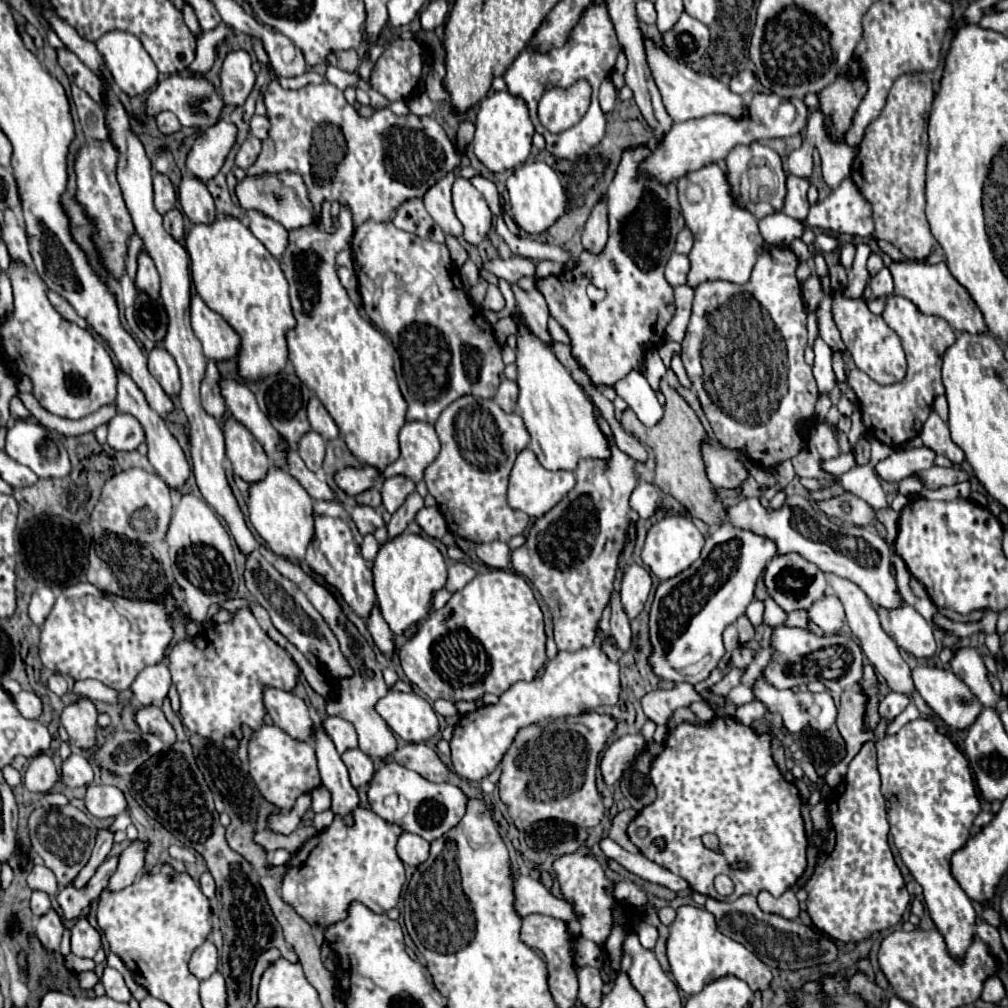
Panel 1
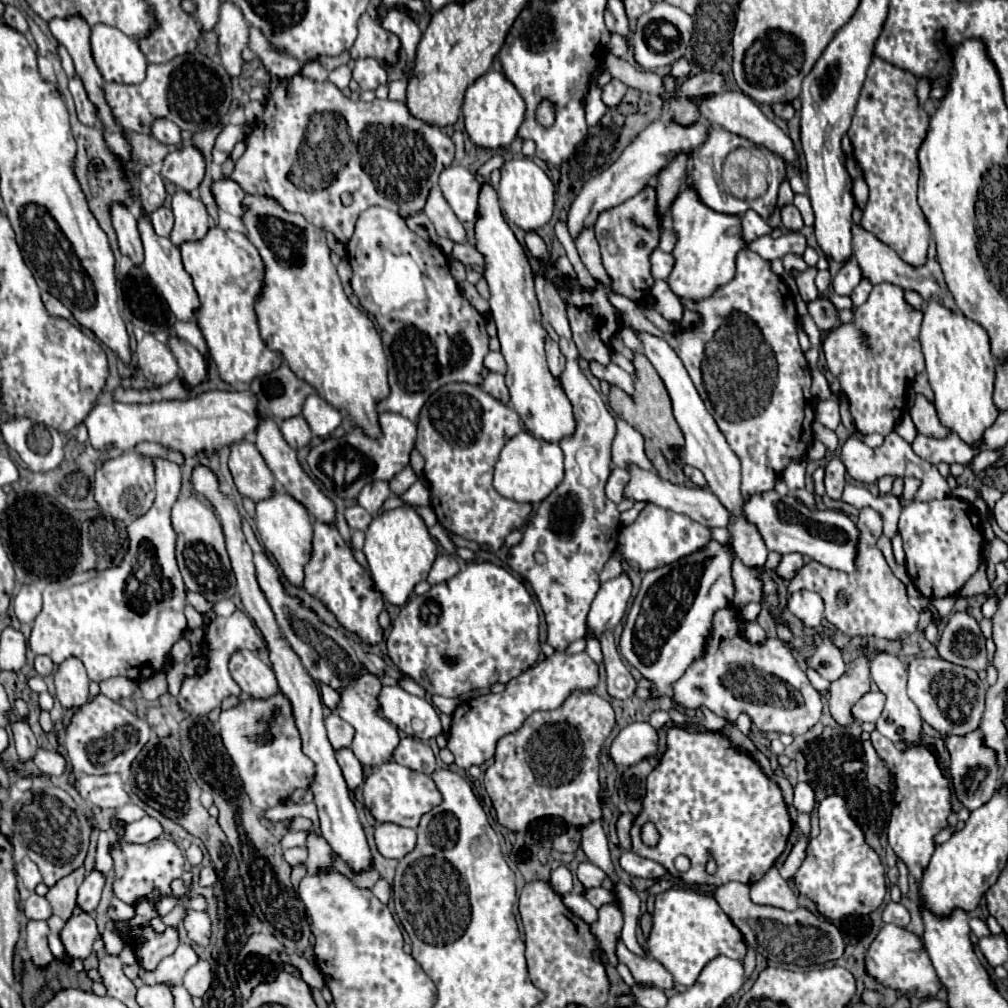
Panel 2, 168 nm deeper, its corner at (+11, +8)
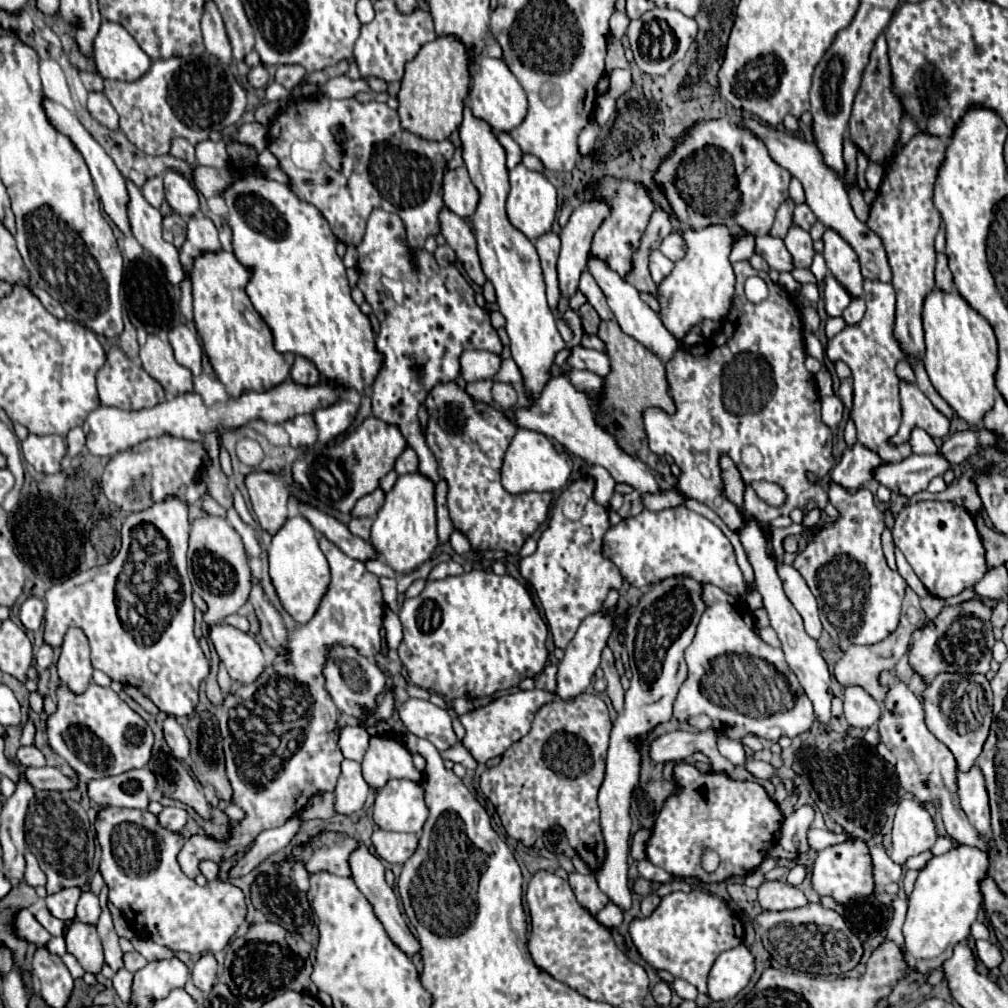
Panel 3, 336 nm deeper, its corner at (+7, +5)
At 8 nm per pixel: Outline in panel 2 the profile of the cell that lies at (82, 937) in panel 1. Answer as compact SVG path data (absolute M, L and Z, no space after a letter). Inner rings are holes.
M89 914L71 916L61 932L61 942L71 958L85 960L93 952L93 942L99 936L97 924Z

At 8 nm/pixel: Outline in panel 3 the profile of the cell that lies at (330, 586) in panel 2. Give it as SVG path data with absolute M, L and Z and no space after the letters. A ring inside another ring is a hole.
M321 537L319 539L319 545L321 545L321 551L325 553L327 561L329 561L329 567L331 567L331 583L327 587L327 593L323 595L321 599L321 605L319 609L315 611L313 619L299 627L291 639L289 639L289 661L281 661L281 657L275 657L273 665L265 669L265 673L253 683L253 685L245 685L245 687L239 687L233 695L225 697L225 703L221 707L221 713L219 713L219 723L223 725L223 747L225 747L225 759L227 759L227 775L229 775L229 781L231 781L231 787L233 787L233 803L239 805L241 809L245 809L247 817L243 819L243 823L239 827L233 829L231 833L231 839L227 843L219 843L215 839L209 839L205 835L195 835L195 837L189 837L185 847L181 849L179 853L179 865L181 869L193 879L197 873L199 873L199 861L201 859L211 859L211 861L221 861L225 857L231 857L233 853L245 849L261 831L265 829L273 829L273 827L281 827L287 819L295 817L297 813L301 813L301 809L307 805L307 801L317 795L317 793L335 793L335 785L337 785L337 779L339 779L339 765L343 761L343 753L339 751L337 747L337 735L335 735L335 729L337 729L337 717L339 717L339 709L333 705L331 697L325 693L325 687L323 687L323 663L325 663L325 651L327 647L331 647L333 643L343 643L343 645L351 645L355 647L361 655L373 659L379 655L381 651L381 621L383 621L383 609L385 609L385 601L383 601L383 593L381 593L381 587L379 587L379 577L369 573L363 565L363 561L357 561L357 559L351 559L349 555L345 555L337 545L333 545L327 537ZM257 695L265 695L269 697L269 705L267 709L273 709L275 715L279 717L297 717L297 745L259 745L259 751L265 759L243 759L243 755L237 753L237 745L233 745L233 737L231 737L231 731L229 731L229 717L231 717L231 711L237 709L237 705L245 705L249 701L261 701L257 699Z

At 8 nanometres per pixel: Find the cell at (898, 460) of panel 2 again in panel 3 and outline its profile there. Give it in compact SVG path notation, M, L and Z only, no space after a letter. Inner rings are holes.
M859 441L845 449L841 461L835 465L831 479L849 491L857 491L875 479L875 469L885 461Z

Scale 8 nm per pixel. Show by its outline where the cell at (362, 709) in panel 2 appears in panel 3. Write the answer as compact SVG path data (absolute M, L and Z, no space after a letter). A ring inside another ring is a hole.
M373 735L361 767L365 781L373 789L381 789L393 777L411 781L421 779L421 773L411 761L411 753L405 749L401 739L393 735Z

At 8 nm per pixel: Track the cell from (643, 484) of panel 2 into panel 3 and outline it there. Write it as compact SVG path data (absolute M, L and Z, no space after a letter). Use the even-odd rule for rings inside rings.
M555 375L549 379L549 383L545 385L541 397L537 399L537 403L533 403L531 407L527 409L521 409L517 411L515 415L511 411L507 411L509 417L519 425L519 427L525 427L525 429L533 429L533 431L539 431L539 433L545 433L547 437L553 437L555 441L559 441L565 449L569 449L573 455L579 455L583 461L591 463L591 465L601 465L605 467L613 479L617 483L625 483L625 485L631 485L633 491L625 495L625 503L623 507L619 509L619 515L623 519L627 517L635 517L643 511L643 495L645 493L661 493L661 487L659 483L653 479L651 471L645 467L645 463L629 453L625 453L617 441L603 429L595 423L593 419L593 413L589 409L589 399L583 391L579 391L567 375Z

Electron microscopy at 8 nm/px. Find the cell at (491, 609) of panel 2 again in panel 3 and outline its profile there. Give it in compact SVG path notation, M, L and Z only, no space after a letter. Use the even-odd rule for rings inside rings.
M473 569L457 577L429 581L419 597L405 599L399 617L403 623L403 641L397 653L409 673L409 679L423 689L439 693L445 701L457 697L477 699L517 687L521 679L539 675L547 661L547 625L529 591L511 575Z

